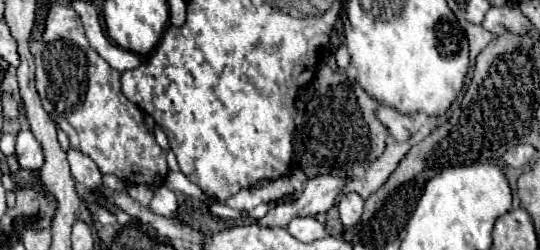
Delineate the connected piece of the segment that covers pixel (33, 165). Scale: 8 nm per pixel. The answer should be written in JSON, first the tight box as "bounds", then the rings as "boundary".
{"bounds":[16,127,44,171],"boundary":[[[28,127],[22,129],[16,137],[16,155],[18,155],[18,161],[24,169],[36,171],[44,165],[42,145],[36,141],[36,137],[32,135],[32,131]]]}

